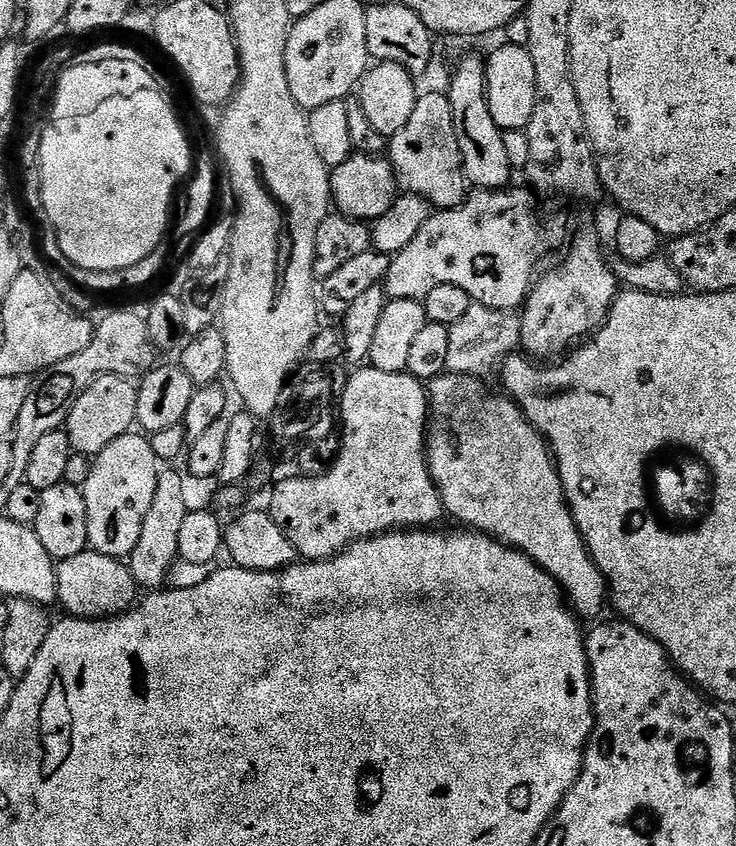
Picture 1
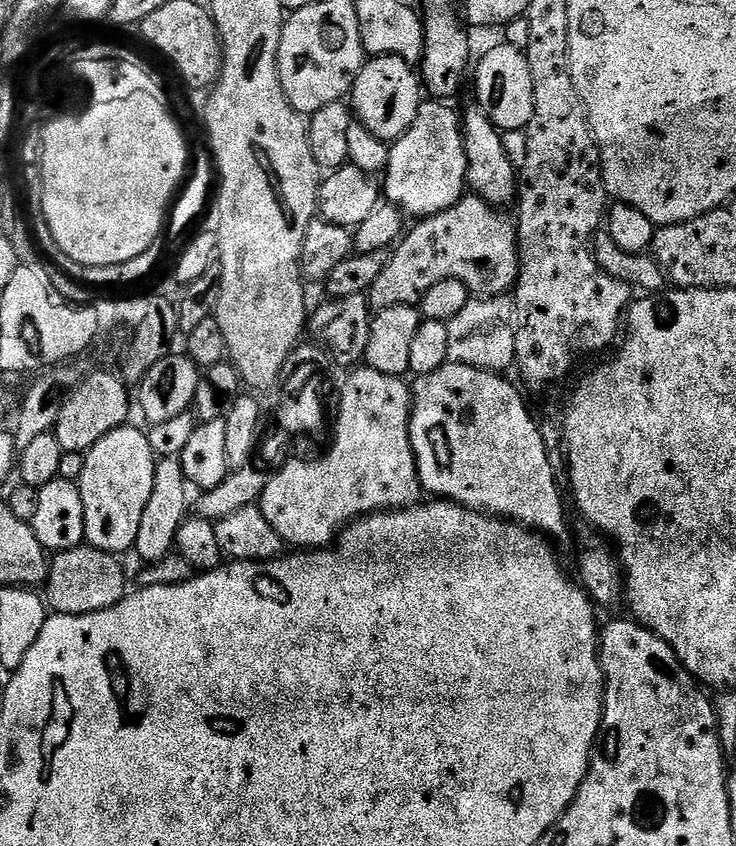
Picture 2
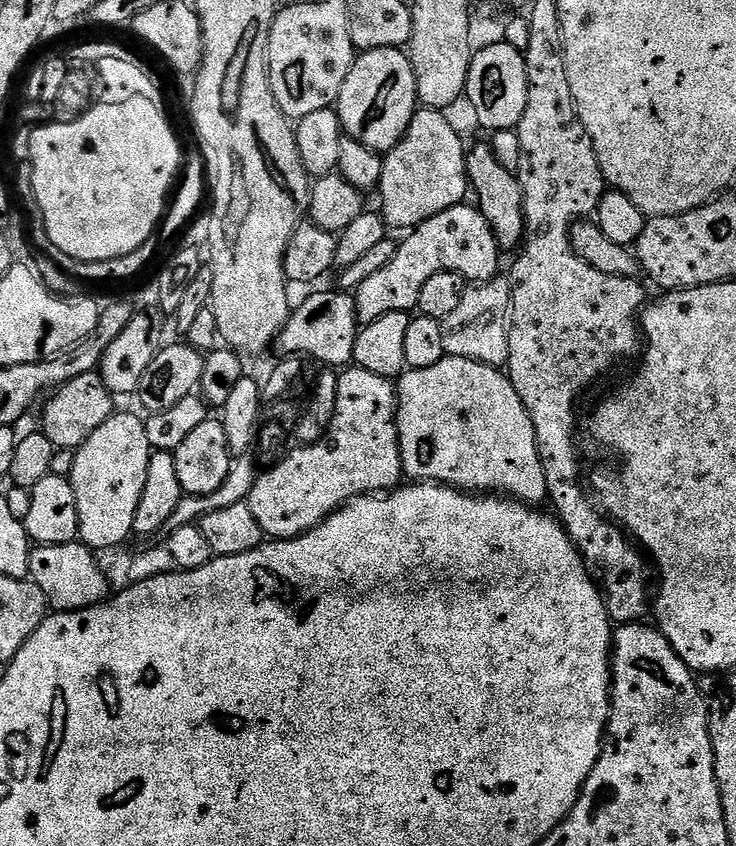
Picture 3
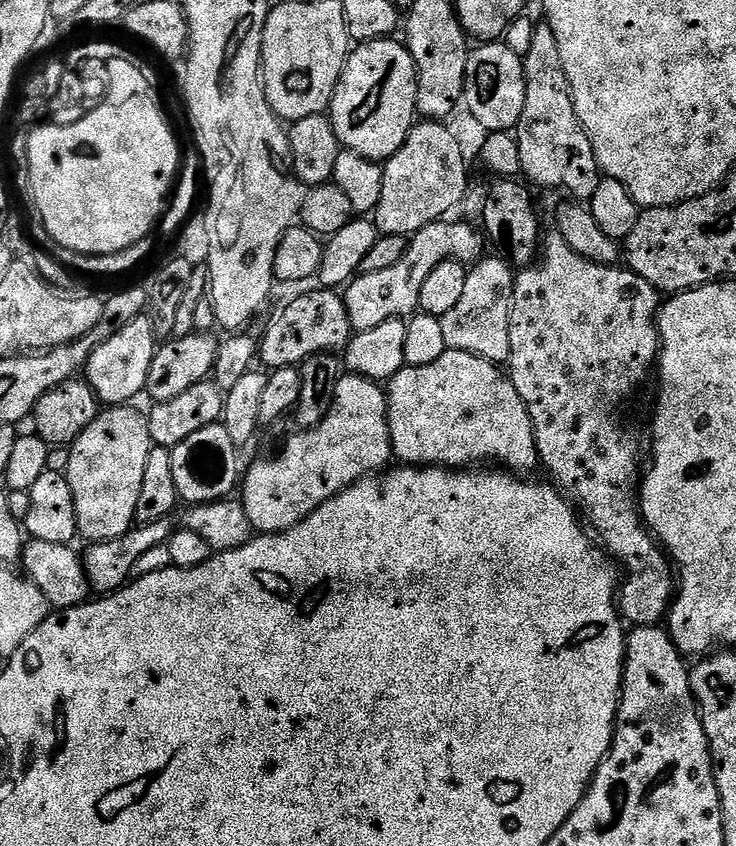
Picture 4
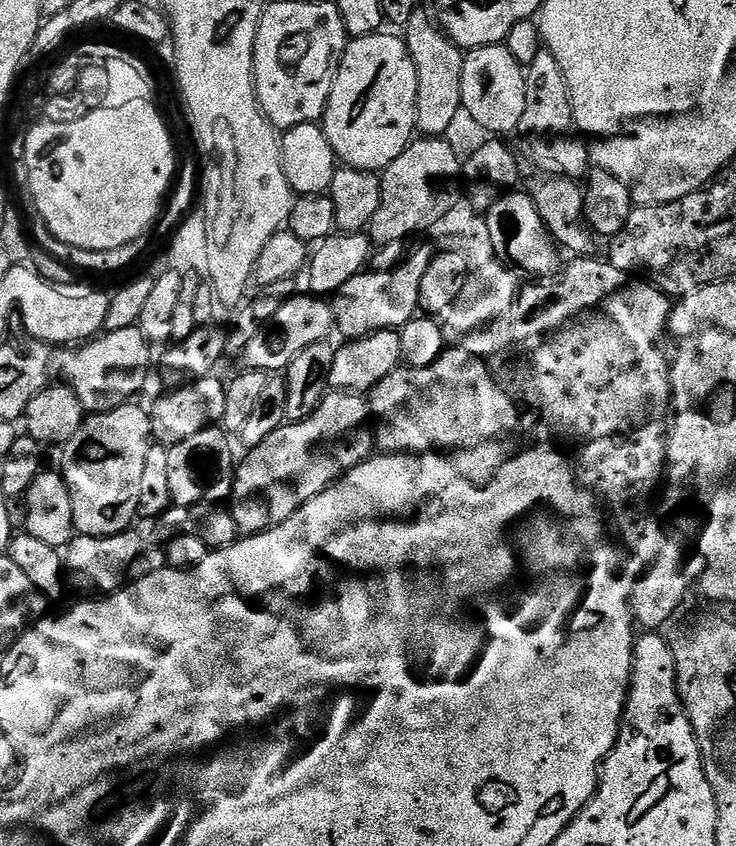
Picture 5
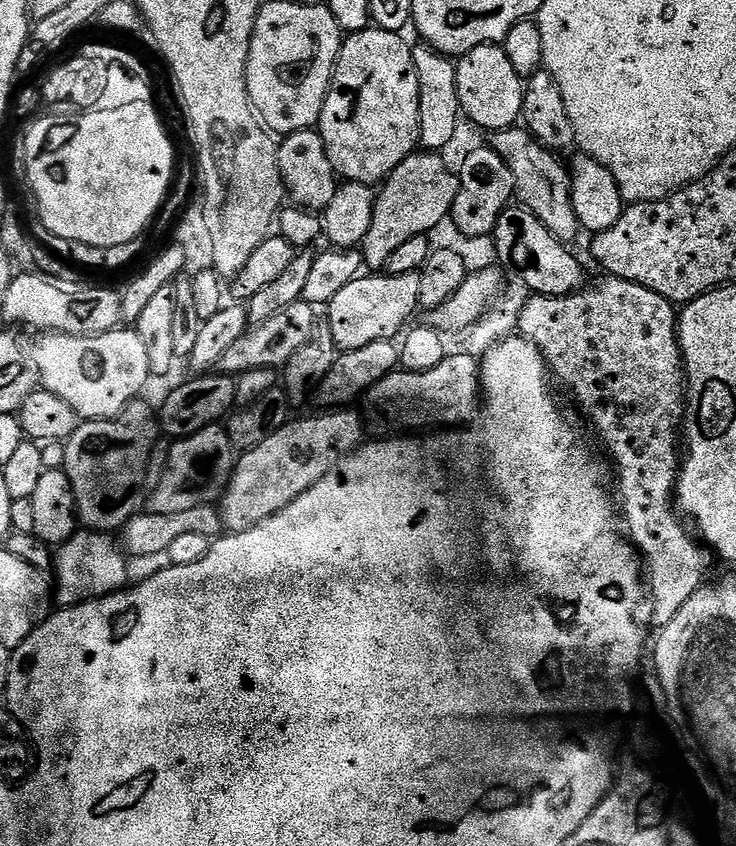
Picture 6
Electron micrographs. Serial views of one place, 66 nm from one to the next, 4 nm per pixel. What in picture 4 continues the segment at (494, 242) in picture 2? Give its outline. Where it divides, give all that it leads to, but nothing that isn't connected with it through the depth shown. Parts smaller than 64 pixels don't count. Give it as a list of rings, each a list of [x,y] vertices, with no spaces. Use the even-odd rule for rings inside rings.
[[[442,219],[426,226],[409,239],[406,254],[402,254],[402,258],[394,262],[394,266],[386,266],[386,270],[357,275],[343,289],[346,314],[352,323],[353,333],[374,330],[374,326],[382,326],[382,322],[387,320],[411,317],[420,307],[422,282],[426,282],[434,266],[451,259],[472,262],[481,255],[482,236],[479,231],[476,233],[468,224],[448,223],[447,219]]]

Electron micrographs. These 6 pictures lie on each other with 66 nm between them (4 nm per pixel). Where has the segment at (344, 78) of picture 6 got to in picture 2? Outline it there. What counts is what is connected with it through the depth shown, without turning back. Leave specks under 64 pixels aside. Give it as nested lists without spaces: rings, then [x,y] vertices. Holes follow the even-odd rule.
[[[373,56],[364,65],[364,69],[356,75],[350,93],[350,107],[355,119],[370,130],[379,140],[396,141],[403,132],[412,125],[422,103],[422,80],[414,71],[413,65],[408,64],[397,56]]]

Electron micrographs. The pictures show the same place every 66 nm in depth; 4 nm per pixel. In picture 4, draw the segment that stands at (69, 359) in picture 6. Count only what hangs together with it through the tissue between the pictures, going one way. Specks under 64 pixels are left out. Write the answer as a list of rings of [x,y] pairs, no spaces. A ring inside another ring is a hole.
[[[143,314],[134,318],[132,324],[119,330],[114,338],[103,342],[98,346],[88,360],[86,367],[86,379],[93,390],[96,391],[96,399],[104,406],[124,406],[136,395],[143,393],[148,387],[148,375],[150,374],[150,362],[154,362],[154,354],[158,347],[158,337],[154,331],[151,315]]]

